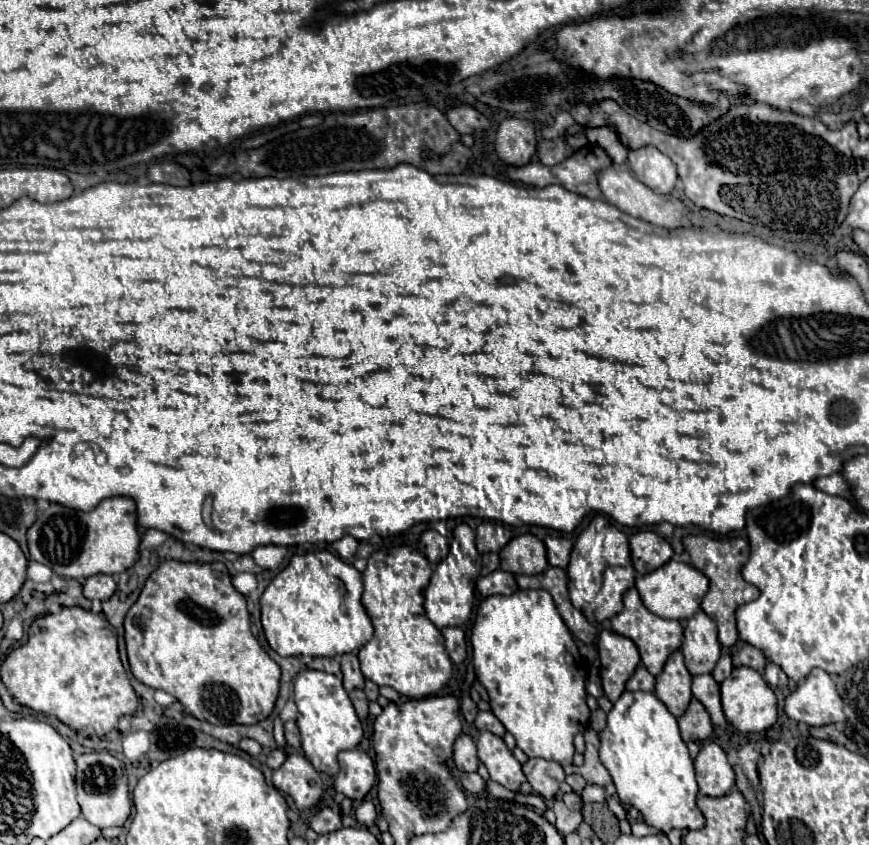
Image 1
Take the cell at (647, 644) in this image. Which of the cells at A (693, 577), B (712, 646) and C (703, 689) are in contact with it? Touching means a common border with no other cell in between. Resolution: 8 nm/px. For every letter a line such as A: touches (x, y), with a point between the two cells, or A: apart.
A: touches (653, 612)
B: touches (682, 636)
C: apart

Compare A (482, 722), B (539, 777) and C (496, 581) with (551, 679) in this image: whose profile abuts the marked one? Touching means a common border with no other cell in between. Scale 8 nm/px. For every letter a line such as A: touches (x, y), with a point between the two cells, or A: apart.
A: touches (498, 720)
B: touches (549, 760)
C: touches (502, 594)

